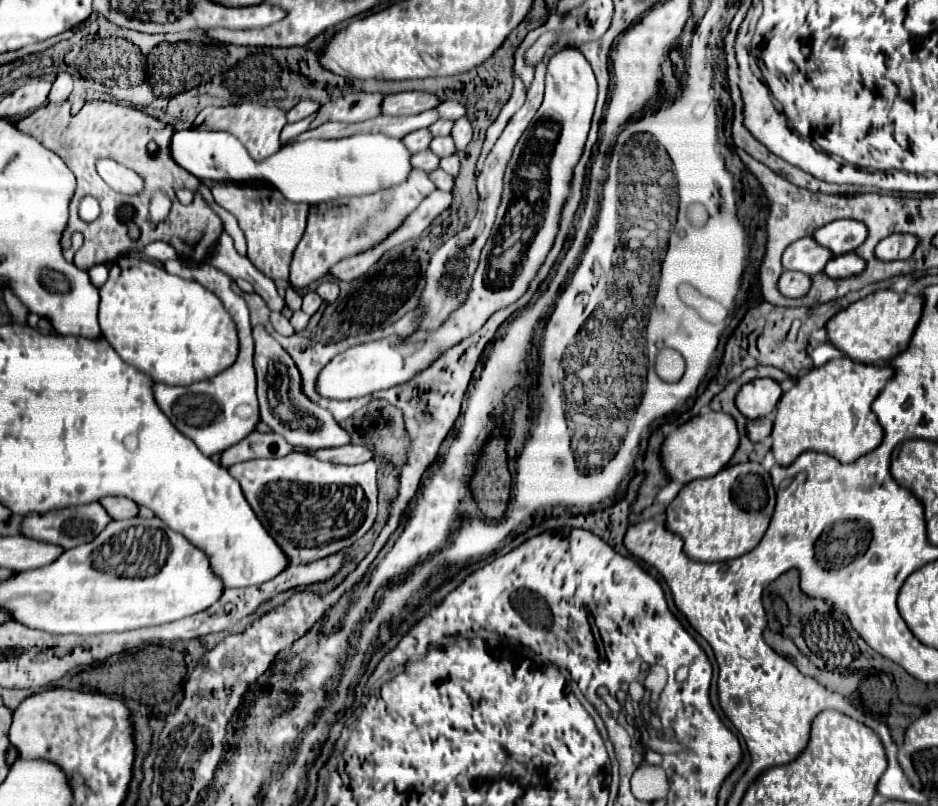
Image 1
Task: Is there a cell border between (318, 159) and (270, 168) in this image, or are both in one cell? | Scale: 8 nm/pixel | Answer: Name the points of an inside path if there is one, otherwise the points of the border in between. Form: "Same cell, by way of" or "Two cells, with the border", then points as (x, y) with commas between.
Same cell, by way of (293, 169)

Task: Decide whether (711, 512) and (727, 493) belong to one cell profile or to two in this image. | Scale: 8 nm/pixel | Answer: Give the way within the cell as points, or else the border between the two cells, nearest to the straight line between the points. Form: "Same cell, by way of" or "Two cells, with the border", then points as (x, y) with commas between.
Same cell, by way of (716, 503)

